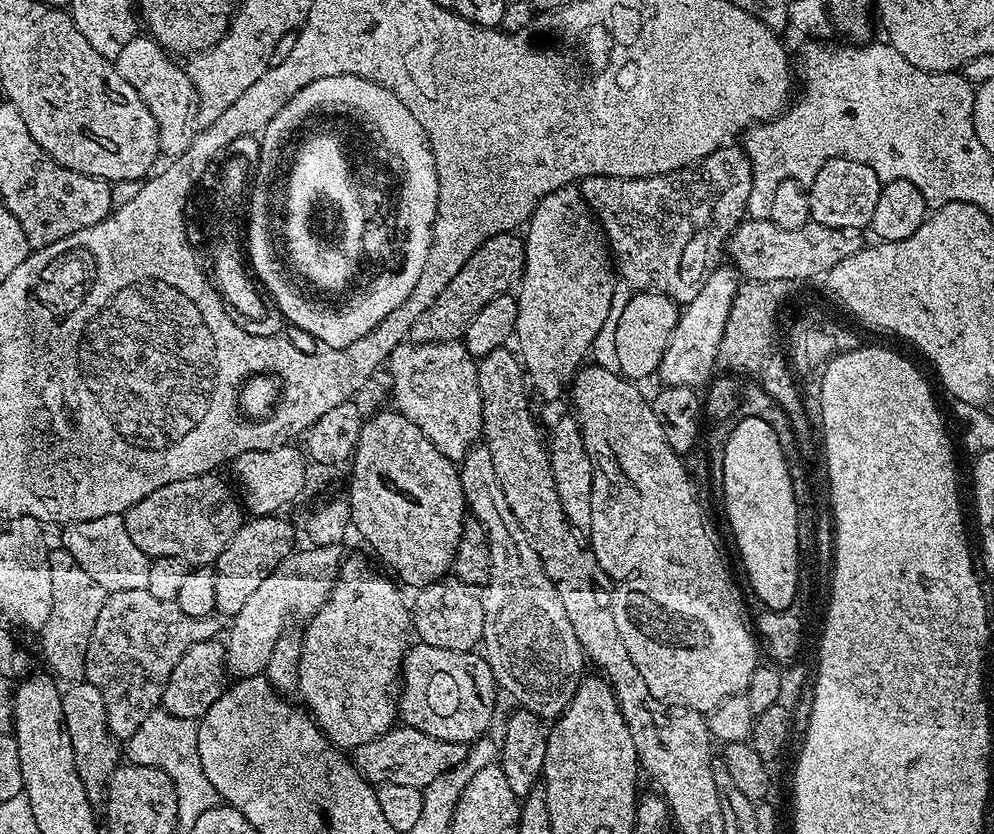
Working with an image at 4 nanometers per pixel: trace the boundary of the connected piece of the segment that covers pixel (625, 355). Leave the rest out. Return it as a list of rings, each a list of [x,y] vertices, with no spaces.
[[[637,291],[624,304],[624,309],[620,312],[620,317],[616,320],[616,329],[612,332],[612,352],[616,355],[615,367],[618,369],[619,375],[625,380],[633,382],[641,382],[648,375],[655,373],[660,364],[662,354],[666,350],[666,346],[670,340],[670,334],[676,325],[678,315],[678,306],[668,296],[660,296],[657,292],[641,292]]]

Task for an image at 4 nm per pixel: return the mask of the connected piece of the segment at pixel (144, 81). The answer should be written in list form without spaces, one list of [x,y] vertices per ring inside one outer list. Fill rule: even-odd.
[[[147,35],[133,36],[126,46],[114,58],[118,74],[138,94],[138,98],[150,110],[157,126],[157,138],[161,153],[168,158],[175,158],[186,151],[194,135],[194,117],[196,114],[196,91],[192,79],[183,67],[175,64],[175,59],[166,59],[165,53]]]

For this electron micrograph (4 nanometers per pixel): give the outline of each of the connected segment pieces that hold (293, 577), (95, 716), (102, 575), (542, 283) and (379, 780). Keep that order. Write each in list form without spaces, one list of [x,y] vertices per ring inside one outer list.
[[[326,545],[324,547],[305,546],[306,548],[293,550],[280,565],[272,571],[268,577],[262,582],[262,586],[258,586],[258,590],[254,590],[254,594],[250,594],[250,598],[246,598],[246,603],[242,605],[242,610],[238,610],[238,614],[231,617],[230,624],[232,629],[228,632],[228,640],[226,639],[226,647],[224,650],[224,662],[229,673],[233,672],[233,677],[247,678],[249,676],[258,676],[263,673],[264,667],[267,666],[267,659],[270,658],[274,644],[285,631],[284,623],[297,612],[303,618],[311,617],[313,612],[317,612],[324,605],[324,599],[328,597],[328,591],[332,589],[333,583],[338,575],[338,569],[342,563],[342,555],[340,556],[340,548],[337,545]]]
[[[72,682],[63,689],[60,698],[60,719],[64,721],[64,734],[68,737],[68,745],[72,748],[72,762],[76,768],[78,778],[83,784],[84,792],[93,794],[105,787],[108,777],[118,767],[119,756],[122,756],[116,747],[118,747],[117,741],[110,738],[108,731],[108,724],[105,722],[104,703],[102,702],[102,696],[98,694],[98,690],[87,682]]]
[[[106,514],[106,518],[90,518],[79,520],[67,525],[63,529],[63,547],[67,548],[69,554],[102,586],[106,594],[121,592],[122,590],[138,590],[146,586],[146,574],[150,558],[138,546],[134,546],[130,536],[126,534],[124,517],[121,514]]]
[[[566,187],[541,196],[527,217],[526,228],[527,224],[528,233],[522,236],[524,266],[518,280],[520,292],[516,296],[514,341],[520,347],[518,360],[530,388],[532,386],[542,399],[552,400],[559,394],[563,382],[565,385],[566,379],[577,371],[588,343],[603,330],[608,320],[608,311],[612,308],[613,273],[606,241],[579,191]]]
[[[393,726],[381,736],[359,744],[354,749],[354,767],[373,786],[394,782],[396,786],[410,786],[423,790],[428,787],[428,782],[434,775],[431,768],[435,764],[437,769],[447,770],[461,763],[465,755],[465,745],[434,738],[422,730],[414,730],[407,726]]]

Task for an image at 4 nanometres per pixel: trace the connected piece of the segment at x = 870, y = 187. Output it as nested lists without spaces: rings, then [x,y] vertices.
[[[846,158],[828,160],[806,188],[811,223],[826,228],[867,229],[874,218],[874,206],[878,206],[881,187],[882,181],[876,177],[874,170],[870,170],[870,166],[862,166],[862,162]]]

